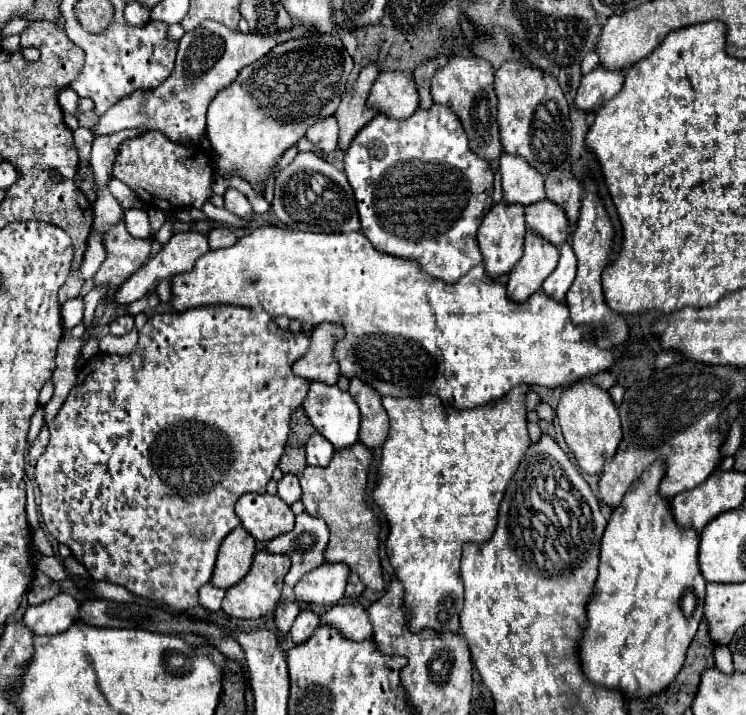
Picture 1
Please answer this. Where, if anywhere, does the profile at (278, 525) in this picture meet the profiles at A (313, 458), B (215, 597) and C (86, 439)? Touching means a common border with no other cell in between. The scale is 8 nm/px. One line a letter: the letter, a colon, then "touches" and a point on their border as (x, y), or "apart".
A: apart
B: apart
C: touches (238, 499)

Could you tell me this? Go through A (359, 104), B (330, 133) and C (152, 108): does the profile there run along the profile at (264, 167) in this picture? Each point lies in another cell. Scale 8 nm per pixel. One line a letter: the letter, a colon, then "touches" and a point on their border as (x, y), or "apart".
A: touches (340, 101)
B: touches (316, 122)
C: touches (246, 66)

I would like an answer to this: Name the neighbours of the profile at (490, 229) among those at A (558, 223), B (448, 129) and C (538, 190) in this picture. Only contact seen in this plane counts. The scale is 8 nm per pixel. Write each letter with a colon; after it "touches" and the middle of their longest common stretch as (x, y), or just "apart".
A: touches (524, 217)
B: touches (477, 234)
C: touches (513, 203)

